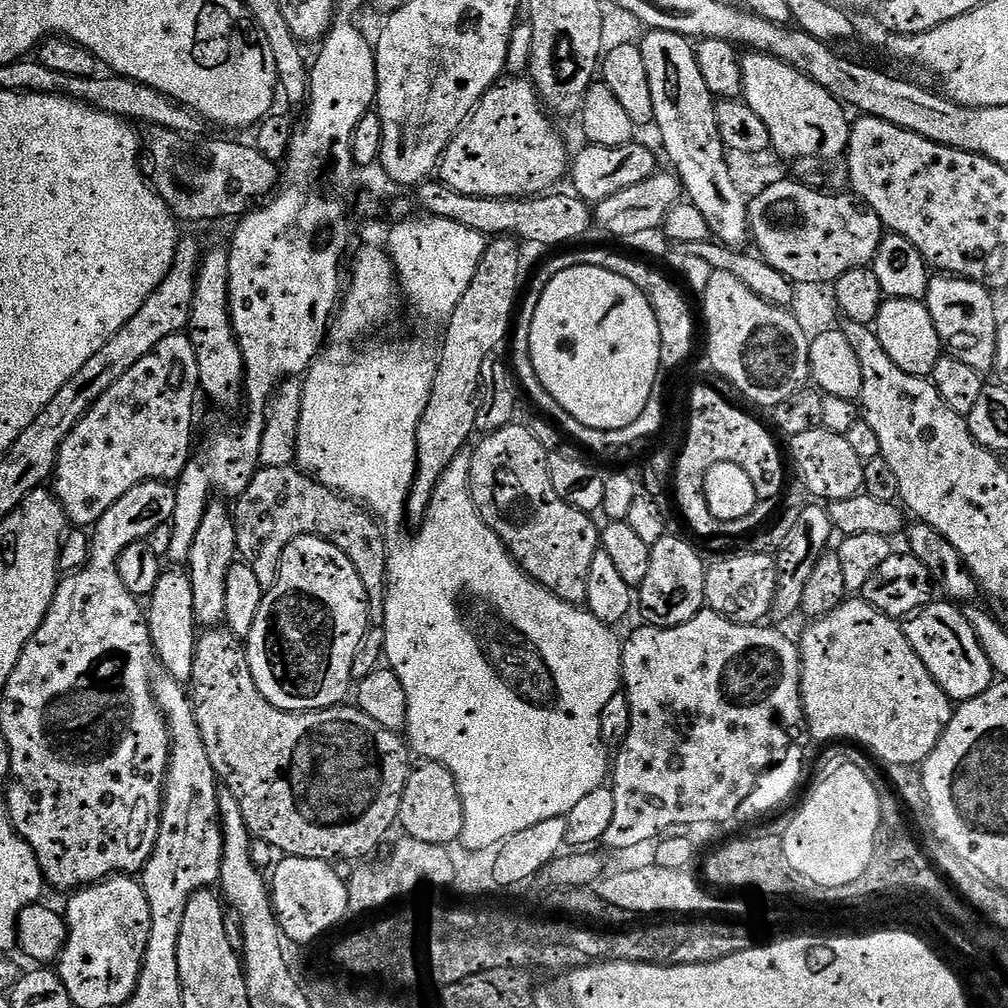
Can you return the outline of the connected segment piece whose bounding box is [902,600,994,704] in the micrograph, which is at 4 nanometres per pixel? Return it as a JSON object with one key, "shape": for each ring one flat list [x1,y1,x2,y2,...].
{"shape":[[939,601,927,603,910,616,902,627,911,648,939,688,949,700,961,704,984,693,994,683,994,673,963,611,949,601]]}

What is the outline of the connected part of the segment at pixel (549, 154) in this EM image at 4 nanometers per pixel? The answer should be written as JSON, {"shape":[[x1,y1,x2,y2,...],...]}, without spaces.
{"shape":[[501,79,476,104,463,128,448,144,438,165,439,179,455,192,486,198,527,198,547,193,570,168,570,151,552,129,531,79]]}

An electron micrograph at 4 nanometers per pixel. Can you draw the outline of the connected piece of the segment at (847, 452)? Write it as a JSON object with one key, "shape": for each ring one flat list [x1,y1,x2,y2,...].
{"shape":[[823,427,796,433,786,444,789,459,793,460,801,478,806,482,813,499,832,503,861,493,864,482,864,463,855,454,845,435,834,433]]}

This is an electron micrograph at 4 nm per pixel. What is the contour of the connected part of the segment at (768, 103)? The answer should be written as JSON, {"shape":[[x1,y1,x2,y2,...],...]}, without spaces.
{"shape":[[749,51,747,55,740,60,742,99,758,118,762,118,762,122,766,122,771,151,795,162,825,162,839,156,841,159,848,151,850,129,845,105,822,90,818,82,806,78,806,74,798,74,794,66,786,66,786,62,765,52]]}

